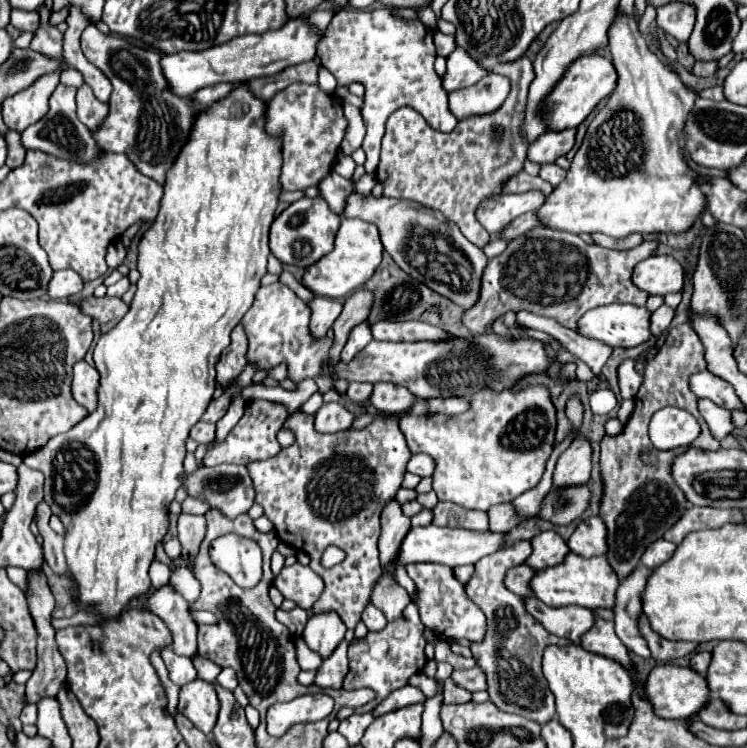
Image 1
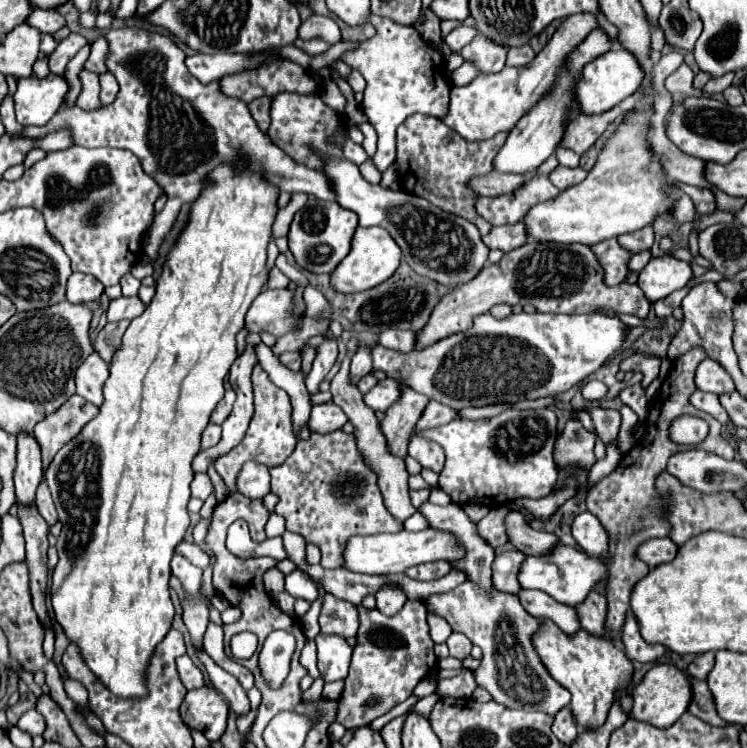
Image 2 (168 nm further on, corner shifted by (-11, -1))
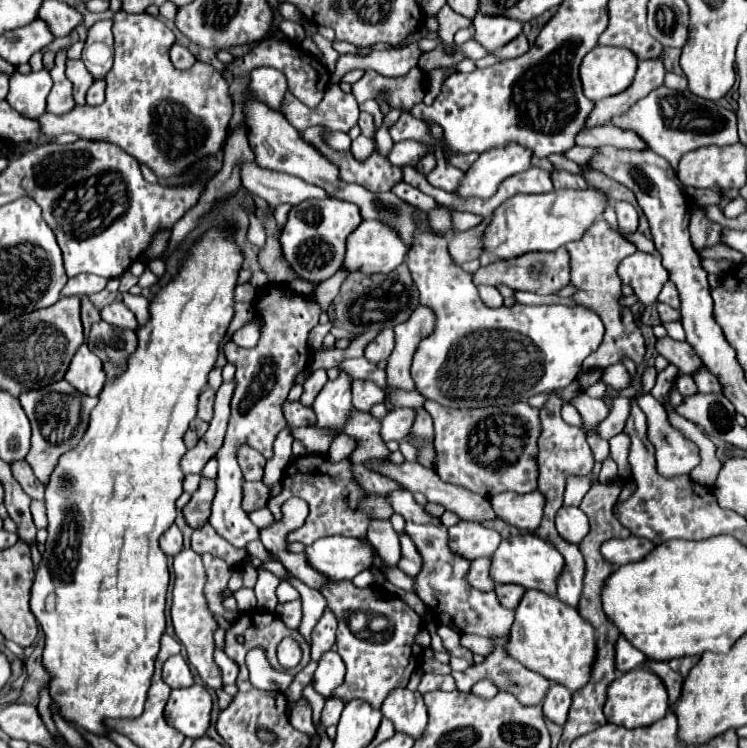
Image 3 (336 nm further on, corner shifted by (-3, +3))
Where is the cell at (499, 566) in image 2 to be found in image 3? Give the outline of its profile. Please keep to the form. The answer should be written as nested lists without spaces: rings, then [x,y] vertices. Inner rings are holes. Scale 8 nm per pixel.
[[[477,558],[471,562],[471,572],[467,576],[473,588],[481,588],[489,592],[495,588],[495,580],[491,578],[491,558]]]

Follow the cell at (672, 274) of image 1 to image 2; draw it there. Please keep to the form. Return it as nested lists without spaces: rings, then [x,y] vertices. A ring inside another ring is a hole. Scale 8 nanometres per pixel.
[[[669,254],[651,258],[647,266],[639,272],[637,286],[643,290],[647,300],[657,302],[675,290],[681,290],[693,278],[691,266],[685,260],[677,260]]]

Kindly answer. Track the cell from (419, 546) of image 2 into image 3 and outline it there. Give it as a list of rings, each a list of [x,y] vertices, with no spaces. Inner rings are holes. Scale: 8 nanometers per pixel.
[[[327,536],[305,548],[309,564],[333,580],[353,580],[359,572],[373,566],[375,548],[369,540]]]

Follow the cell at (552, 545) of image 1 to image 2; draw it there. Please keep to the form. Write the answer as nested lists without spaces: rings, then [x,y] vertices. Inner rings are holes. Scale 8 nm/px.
[[[509,512],[505,516],[505,528],[507,528],[509,544],[513,544],[523,554],[541,556],[557,544],[557,538],[553,534],[543,532],[543,530],[533,530],[525,522],[523,514],[519,514],[519,512]]]

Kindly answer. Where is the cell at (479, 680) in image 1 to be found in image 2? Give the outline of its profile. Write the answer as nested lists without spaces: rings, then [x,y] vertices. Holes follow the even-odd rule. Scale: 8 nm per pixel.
[[[463,670],[459,676],[455,678],[447,678],[447,680],[439,680],[437,682],[437,696],[451,696],[451,698],[469,698],[473,694],[473,690],[477,688],[473,672],[471,670]]]

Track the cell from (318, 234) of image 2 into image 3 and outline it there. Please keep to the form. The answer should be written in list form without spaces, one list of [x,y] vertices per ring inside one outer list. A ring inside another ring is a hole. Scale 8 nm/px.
[[[333,198],[305,200],[291,208],[287,224],[281,232],[279,242],[283,248],[283,256],[301,278],[311,282],[323,282],[341,268],[345,256],[345,240],[359,222],[363,222],[359,208],[351,202]]]

